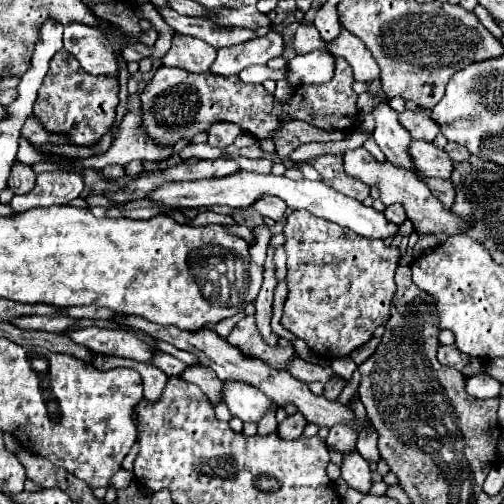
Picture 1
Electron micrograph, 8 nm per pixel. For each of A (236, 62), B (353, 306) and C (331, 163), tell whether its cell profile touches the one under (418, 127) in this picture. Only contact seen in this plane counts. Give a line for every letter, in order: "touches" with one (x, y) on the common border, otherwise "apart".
A: apart
B: apart
C: apart

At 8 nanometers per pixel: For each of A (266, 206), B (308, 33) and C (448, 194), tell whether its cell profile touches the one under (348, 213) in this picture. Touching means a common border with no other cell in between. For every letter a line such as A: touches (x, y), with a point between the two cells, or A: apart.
A: touches (272, 196)
B: apart
C: apart

